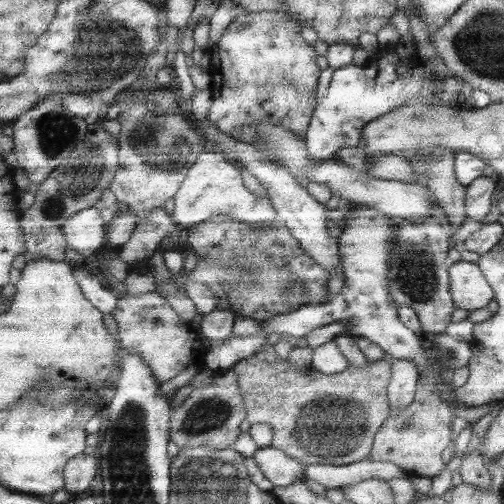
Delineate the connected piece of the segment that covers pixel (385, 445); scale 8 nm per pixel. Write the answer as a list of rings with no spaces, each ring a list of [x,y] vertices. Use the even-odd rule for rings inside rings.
[[[419,382],[415,388],[415,398],[409,406],[403,410],[391,412],[383,426],[377,430],[373,436],[373,446],[369,452],[369,460],[373,462],[393,462],[395,466],[403,468],[411,476],[421,476],[421,478],[435,478],[441,470],[445,470],[443,462],[443,450],[447,448],[449,442],[453,442],[451,434],[451,420],[455,418],[453,410],[455,406],[449,406],[445,400],[441,400],[429,382]]]

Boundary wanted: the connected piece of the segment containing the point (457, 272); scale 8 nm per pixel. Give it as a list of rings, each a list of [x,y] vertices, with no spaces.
[[[449,262],[449,294],[455,308],[473,312],[487,308],[493,300],[493,292],[487,286],[481,270],[473,262]]]

